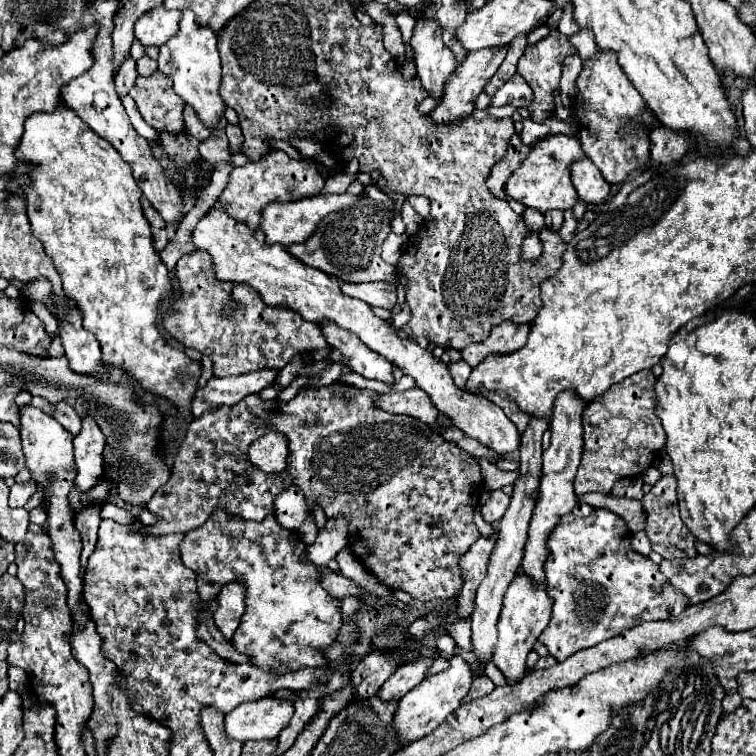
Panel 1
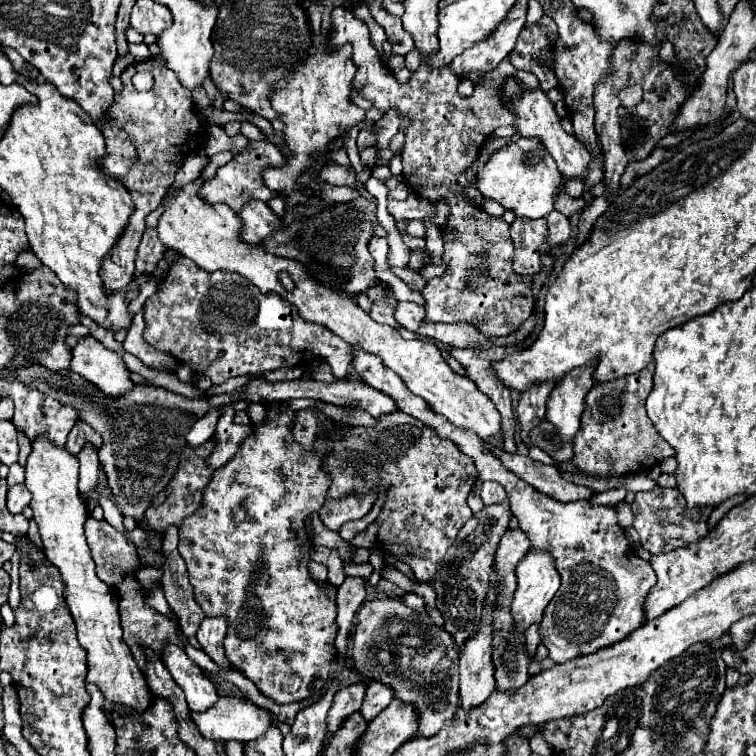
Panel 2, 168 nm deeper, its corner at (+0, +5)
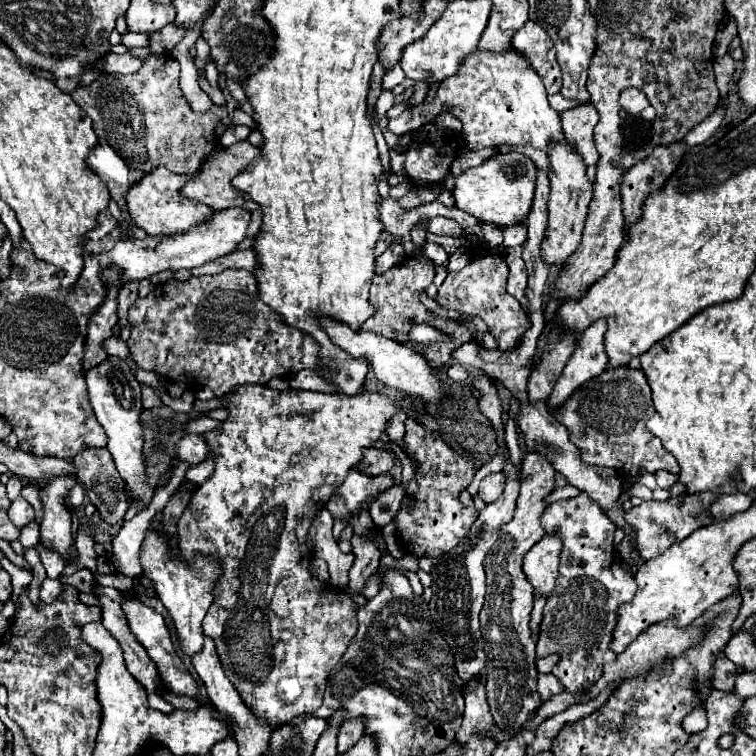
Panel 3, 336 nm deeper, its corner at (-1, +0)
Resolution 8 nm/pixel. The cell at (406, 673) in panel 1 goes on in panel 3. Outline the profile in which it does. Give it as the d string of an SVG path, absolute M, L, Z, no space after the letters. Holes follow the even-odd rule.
M346 720L338 730L338 754L344 754L362 738L362 720Z

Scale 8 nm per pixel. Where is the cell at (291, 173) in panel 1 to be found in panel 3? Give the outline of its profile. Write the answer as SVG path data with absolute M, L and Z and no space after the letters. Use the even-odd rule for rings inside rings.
M236 142L232 144L230 148L224 148L222 152L212 152L208 156L208 160L202 164L202 170L196 178L188 180L184 186L182 186L182 196L186 198L192 198L192 200L198 200L202 204L206 204L208 208L214 208L214 210L224 210L224 208L230 208L230 206L242 206L246 208L248 212L254 212L258 210L258 204L254 204L244 192L232 188L230 180L242 172L242 168L246 168L256 156L260 154L260 150L256 146L252 146L250 142Z

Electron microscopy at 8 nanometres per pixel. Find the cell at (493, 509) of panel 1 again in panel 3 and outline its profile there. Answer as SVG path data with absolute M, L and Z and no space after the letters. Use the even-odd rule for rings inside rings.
M504 472L488 474L488 476L480 482L480 492L478 492L478 496L480 496L486 504L490 504L490 502L494 502L494 500L504 492L504 484L506 484Z

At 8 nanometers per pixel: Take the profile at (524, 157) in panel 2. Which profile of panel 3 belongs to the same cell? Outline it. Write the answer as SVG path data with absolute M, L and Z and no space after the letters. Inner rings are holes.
M516 152L496 154L494 158L482 162L476 168L468 168L458 176L454 180L452 198L458 210L472 214L478 222L510 226L526 220L534 198L534 184L536 166L530 158Z

